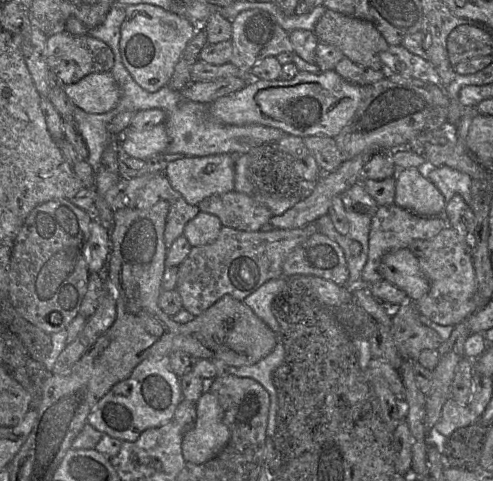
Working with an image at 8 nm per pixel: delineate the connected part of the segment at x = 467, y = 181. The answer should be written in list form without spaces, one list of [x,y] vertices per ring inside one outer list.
[[[448,166],[430,167],[426,168],[424,172],[443,194],[447,203],[455,194],[459,194],[471,207],[471,185],[473,179],[468,174]]]

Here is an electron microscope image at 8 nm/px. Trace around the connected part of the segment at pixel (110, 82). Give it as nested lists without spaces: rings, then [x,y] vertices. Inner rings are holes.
[[[111,72],[92,73],[64,86],[76,107],[89,113],[105,113],[115,108],[122,92]]]

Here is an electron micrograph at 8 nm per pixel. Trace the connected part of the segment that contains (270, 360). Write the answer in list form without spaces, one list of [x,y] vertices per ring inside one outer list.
[[[278,340],[273,351],[255,364],[240,367],[226,364],[227,367],[237,369],[236,376],[247,377],[257,381],[269,394],[270,405],[266,428],[266,435],[269,438],[273,438],[275,434],[277,413],[277,393],[272,381],[272,374],[273,371],[283,362],[284,355],[284,346],[282,342]]]

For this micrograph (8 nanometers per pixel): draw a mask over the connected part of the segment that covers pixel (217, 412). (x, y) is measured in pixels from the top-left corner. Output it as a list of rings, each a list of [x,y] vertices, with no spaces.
[[[204,392],[196,406],[196,420],[185,430],[182,438],[182,455],[186,463],[202,464],[227,445],[230,432],[223,420],[223,411],[211,392]]]

